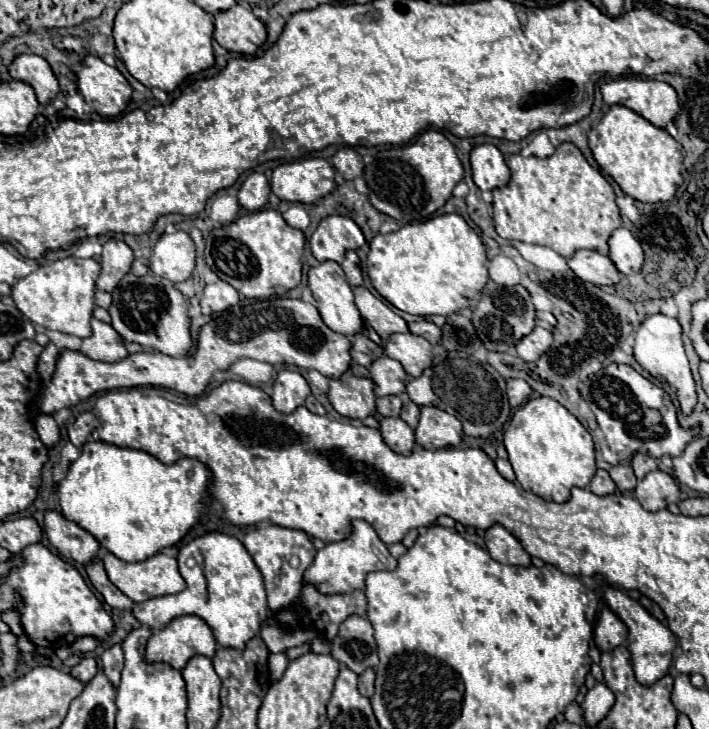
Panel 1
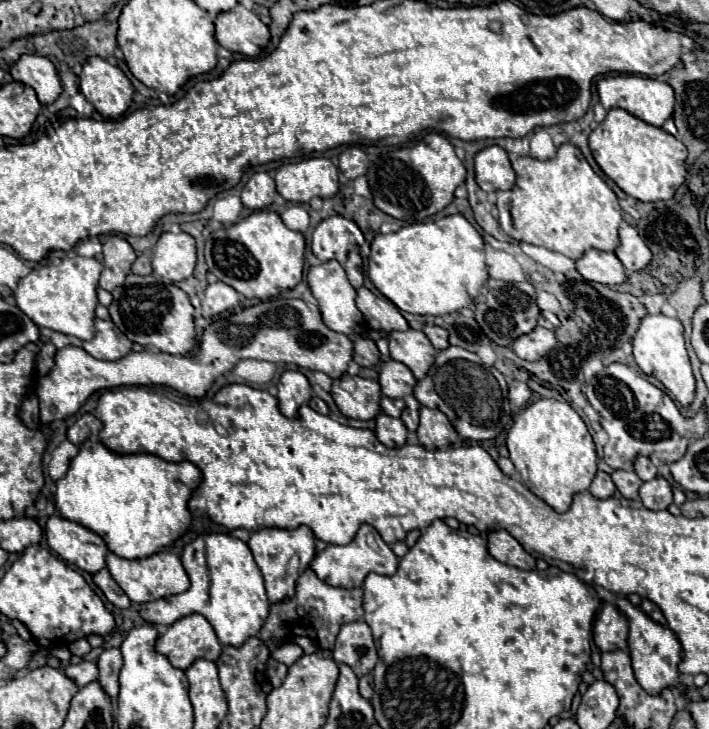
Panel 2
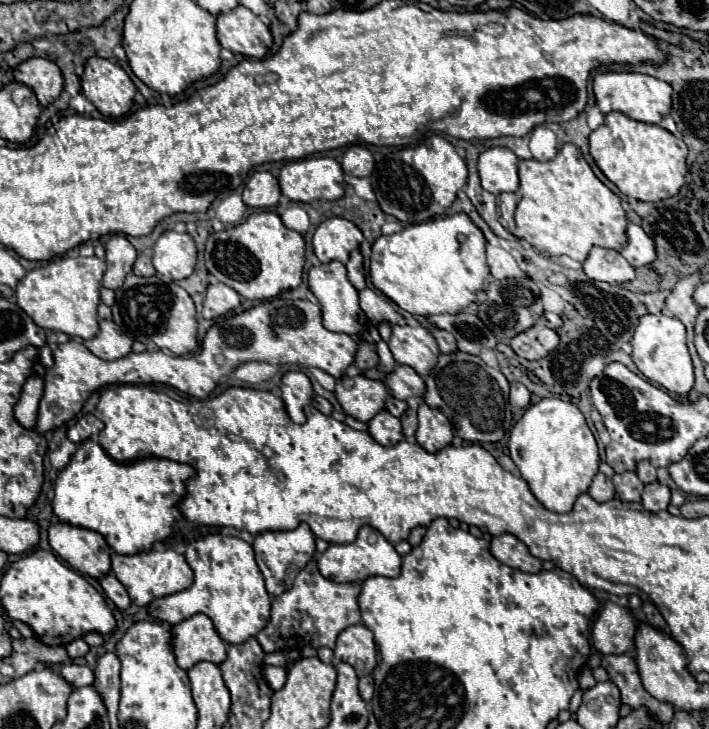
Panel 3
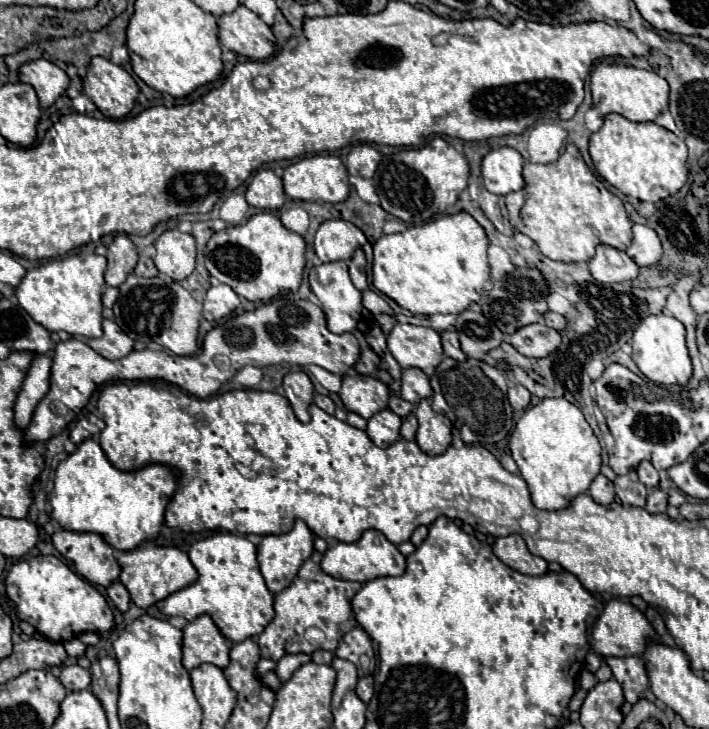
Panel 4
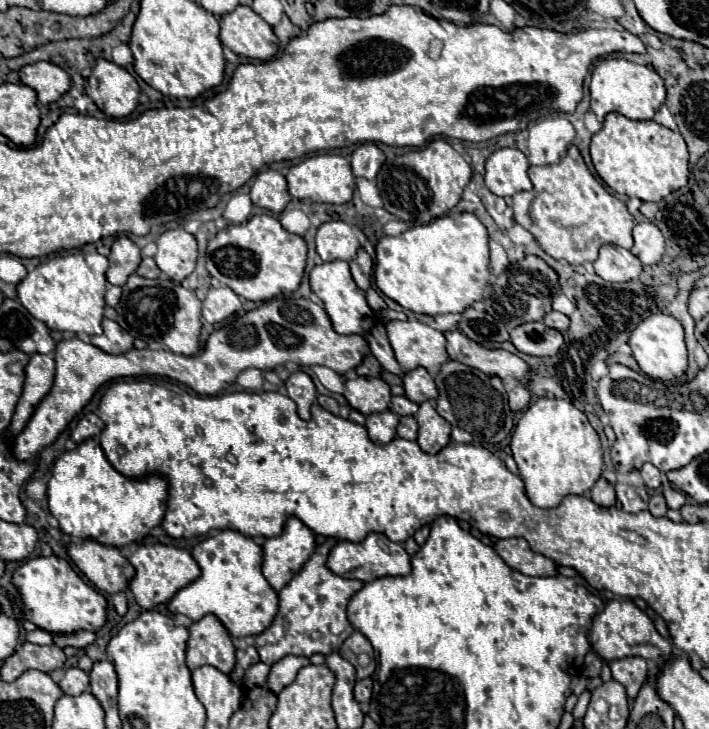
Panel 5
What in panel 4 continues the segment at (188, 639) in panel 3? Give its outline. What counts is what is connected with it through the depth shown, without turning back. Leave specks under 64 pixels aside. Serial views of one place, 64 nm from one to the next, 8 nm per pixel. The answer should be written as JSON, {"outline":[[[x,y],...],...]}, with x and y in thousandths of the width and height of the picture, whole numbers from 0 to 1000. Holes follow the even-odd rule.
{"outline":[[[293,842],[279,845],[257,861],[257,911],[262,919],[271,919],[288,908],[319,916],[324,908],[322,894],[319,875]]]}

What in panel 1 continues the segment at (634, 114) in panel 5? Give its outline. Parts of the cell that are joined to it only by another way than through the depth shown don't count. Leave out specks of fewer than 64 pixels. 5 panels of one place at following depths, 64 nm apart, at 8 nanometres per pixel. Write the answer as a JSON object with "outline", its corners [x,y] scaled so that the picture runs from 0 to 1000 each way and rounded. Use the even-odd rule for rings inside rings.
{"outline":[[[872,107],[849,118],[858,145],[877,143],[928,176],[939,176],[959,154],[953,123],[931,110],[917,107]]]}

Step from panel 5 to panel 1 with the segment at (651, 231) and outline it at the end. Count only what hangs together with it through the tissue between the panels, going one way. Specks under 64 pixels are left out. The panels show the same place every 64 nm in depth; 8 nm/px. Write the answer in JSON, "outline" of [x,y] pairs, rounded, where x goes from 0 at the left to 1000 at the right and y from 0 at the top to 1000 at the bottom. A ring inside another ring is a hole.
{"outline":[[[872,313],[863,318],[860,329],[860,357],[869,362],[869,370],[877,376],[897,376],[906,368],[908,346],[903,332],[891,324],[886,313]]]}

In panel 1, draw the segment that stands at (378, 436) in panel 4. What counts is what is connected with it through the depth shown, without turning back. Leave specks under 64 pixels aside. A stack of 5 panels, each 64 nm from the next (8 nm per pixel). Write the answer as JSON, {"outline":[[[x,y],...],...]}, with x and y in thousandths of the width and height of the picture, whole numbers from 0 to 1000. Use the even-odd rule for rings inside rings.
{"outline":[[[539,573],[536,576],[536,593],[542,606],[564,623],[581,623],[587,612],[584,590],[567,576],[567,573]]]}

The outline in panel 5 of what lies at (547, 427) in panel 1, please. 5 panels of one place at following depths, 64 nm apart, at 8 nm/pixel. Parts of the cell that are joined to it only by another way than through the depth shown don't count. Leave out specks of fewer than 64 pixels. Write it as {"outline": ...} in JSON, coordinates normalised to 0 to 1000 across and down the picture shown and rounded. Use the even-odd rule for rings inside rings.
{"outline":[[[762,546],[731,576],[722,604],[722,626],[742,664],[748,689],[759,697],[784,697],[795,680],[827,678],[849,647],[849,612],[824,565],[798,549]]]}

